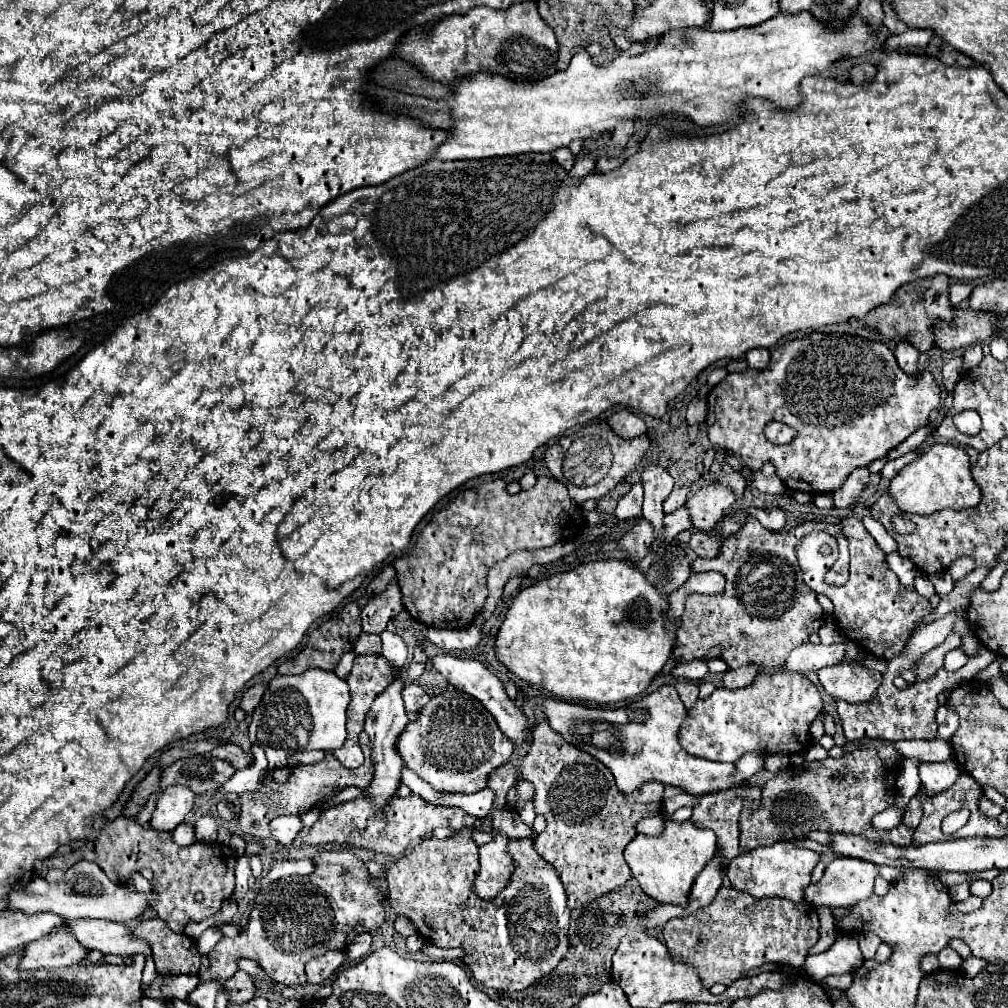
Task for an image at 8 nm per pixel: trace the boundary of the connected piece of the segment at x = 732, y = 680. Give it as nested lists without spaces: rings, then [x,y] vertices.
[[[743,666],[739,670],[729,670],[723,676],[723,688],[729,688],[729,690],[745,688],[745,686],[749,686],[755,680],[757,672],[759,672],[757,666]]]

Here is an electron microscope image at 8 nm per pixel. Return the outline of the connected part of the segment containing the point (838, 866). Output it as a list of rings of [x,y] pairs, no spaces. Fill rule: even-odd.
[[[841,856],[825,868],[825,874],[817,884],[807,886],[805,900],[815,906],[849,908],[873,894],[875,878],[875,864]]]

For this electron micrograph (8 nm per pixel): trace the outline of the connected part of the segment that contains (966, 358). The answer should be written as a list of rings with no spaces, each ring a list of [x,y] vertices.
[[[975,344],[975,346],[971,346],[971,348],[963,354],[963,368],[965,368],[965,370],[971,370],[971,368],[975,368],[981,360],[983,360],[981,346]]]

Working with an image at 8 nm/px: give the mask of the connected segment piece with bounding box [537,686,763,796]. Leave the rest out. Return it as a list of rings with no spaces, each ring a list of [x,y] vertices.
[[[661,686],[649,696],[643,696],[641,700],[619,710],[589,708],[543,696],[537,696],[537,706],[557,734],[561,734],[569,744],[583,748],[583,752],[589,752],[611,770],[617,788],[623,794],[631,794],[641,784],[657,780],[661,784],[679,786],[687,794],[703,796],[713,790],[727,790],[745,784],[745,780],[763,768],[763,756],[757,752],[741,756],[731,764],[689,756],[677,738],[679,726],[685,720],[685,706],[681,704],[673,686]]]

